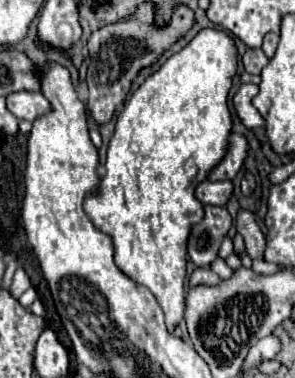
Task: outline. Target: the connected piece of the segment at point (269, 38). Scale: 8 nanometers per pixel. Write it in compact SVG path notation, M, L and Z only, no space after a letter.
M270 32L270 34L266 34L264 36L264 44L262 44L262 50L264 50L264 54L268 56L268 58L272 58L274 56L274 52L276 52L276 48L278 48L278 34L274 34L274 32Z

